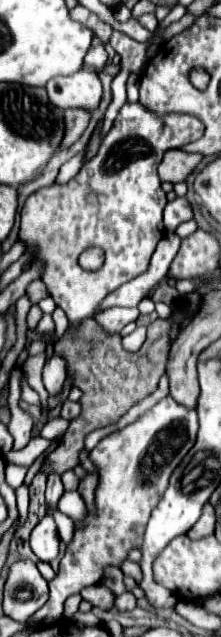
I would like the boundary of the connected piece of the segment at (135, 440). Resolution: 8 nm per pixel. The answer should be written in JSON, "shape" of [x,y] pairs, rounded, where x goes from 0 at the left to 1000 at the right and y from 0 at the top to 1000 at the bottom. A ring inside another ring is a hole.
{"shape":[[[751,622],[624,662],[452,691],[452,697],[407,710],[407,722],[443,738],[443,763],[425,772],[434,804],[389,804],[380,816],[335,819],[335,841],[290,876],[271,879],[271,895],[217,914],[226,939],[154,964],[154,970],[271,973],[308,936],[362,932],[362,926],[389,920],[452,917],[489,889],[543,892],[579,876],[579,867],[597,860],[633,860],[679,804],[706,797],[742,769],[760,766],[778,738],[878,700],[887,678],[887,647]]]}

